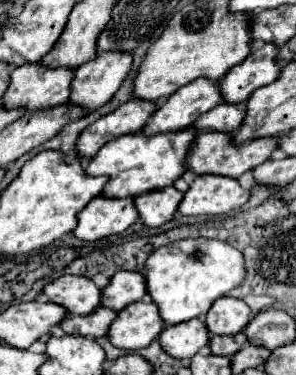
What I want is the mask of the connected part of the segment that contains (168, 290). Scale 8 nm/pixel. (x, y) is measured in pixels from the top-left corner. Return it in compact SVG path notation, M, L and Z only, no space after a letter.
M183 239L159 247L145 261L147 295L157 305L165 325L177 325L203 317L211 303L241 285L245 277L243 257L237 249L215 239Z

